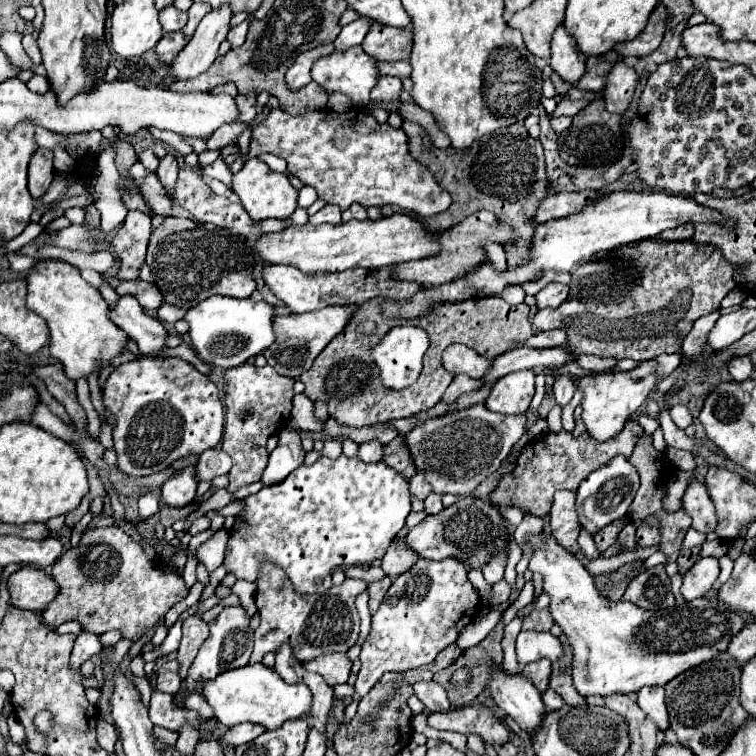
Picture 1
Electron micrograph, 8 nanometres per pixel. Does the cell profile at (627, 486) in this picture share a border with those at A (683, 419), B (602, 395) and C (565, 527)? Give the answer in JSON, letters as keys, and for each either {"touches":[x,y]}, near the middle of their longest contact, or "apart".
{"A":"apart","B":"apart","C":{"touches":[576,510]}}

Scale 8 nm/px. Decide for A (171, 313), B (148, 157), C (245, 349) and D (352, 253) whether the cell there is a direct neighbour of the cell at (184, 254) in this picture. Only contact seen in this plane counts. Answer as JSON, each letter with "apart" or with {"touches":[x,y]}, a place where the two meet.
{"A":{"touches":[175,305]},"B":"apart","C":{"touches":[216,294]},"D":{"touches":[254,252]}}

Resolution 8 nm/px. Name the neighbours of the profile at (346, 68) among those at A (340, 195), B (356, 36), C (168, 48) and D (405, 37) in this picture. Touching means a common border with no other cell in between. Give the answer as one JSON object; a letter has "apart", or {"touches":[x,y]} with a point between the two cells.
{"A":{"touches":[359,106]},"B":{"touches":[348,49]},"C":"apart","D":{"touches":[367,53]}}

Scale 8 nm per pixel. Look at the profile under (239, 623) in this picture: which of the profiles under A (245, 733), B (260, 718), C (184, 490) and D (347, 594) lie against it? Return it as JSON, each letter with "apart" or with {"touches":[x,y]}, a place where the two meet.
{"A":"apart","B":{"touches":[226,670]},"C":"apart","D":{"touches":[252,647]}}

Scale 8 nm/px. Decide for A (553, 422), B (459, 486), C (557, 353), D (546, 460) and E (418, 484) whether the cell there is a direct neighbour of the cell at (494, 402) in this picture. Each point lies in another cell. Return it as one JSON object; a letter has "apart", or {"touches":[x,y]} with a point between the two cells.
{"A":"apart","B":{"touches":[502,413]},"C":{"touches":[514,371]},"D":"apart","E":"apart"}

